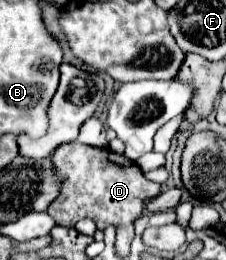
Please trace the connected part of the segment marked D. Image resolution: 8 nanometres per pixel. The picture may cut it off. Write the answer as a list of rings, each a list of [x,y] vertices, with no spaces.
[[[63,143],[59,145],[51,155],[49,155],[51,163],[53,163],[53,169],[57,171],[59,177],[65,177],[61,181],[61,191],[57,195],[57,199],[51,201],[51,205],[47,207],[47,213],[55,219],[57,225],[65,225],[65,227],[75,227],[75,223],[79,219],[93,219],[95,225],[99,229],[105,229],[109,225],[117,227],[117,229],[133,229],[133,223],[135,223],[135,217],[141,215],[145,203],[149,199],[153,199],[155,195],[161,193],[161,185],[159,183],[153,183],[149,181],[143,171],[137,167],[135,161],[127,159],[125,155],[117,155],[109,149],[103,149],[103,147],[91,147],[91,145],[83,145],[83,143]]]

